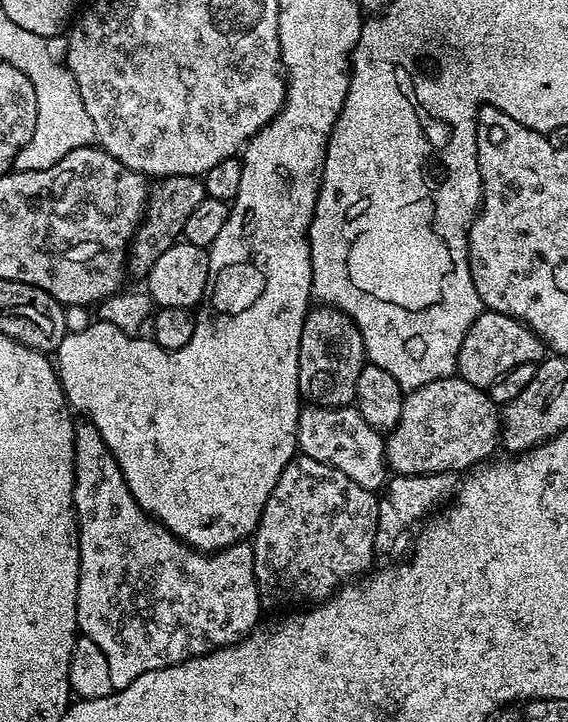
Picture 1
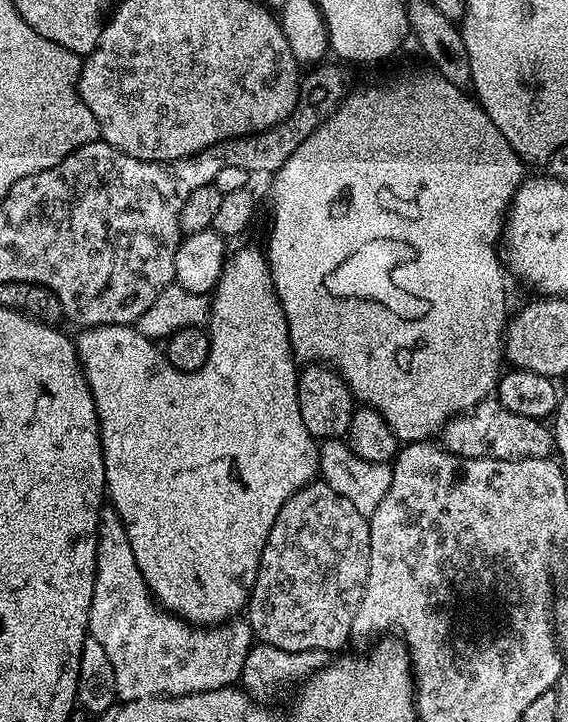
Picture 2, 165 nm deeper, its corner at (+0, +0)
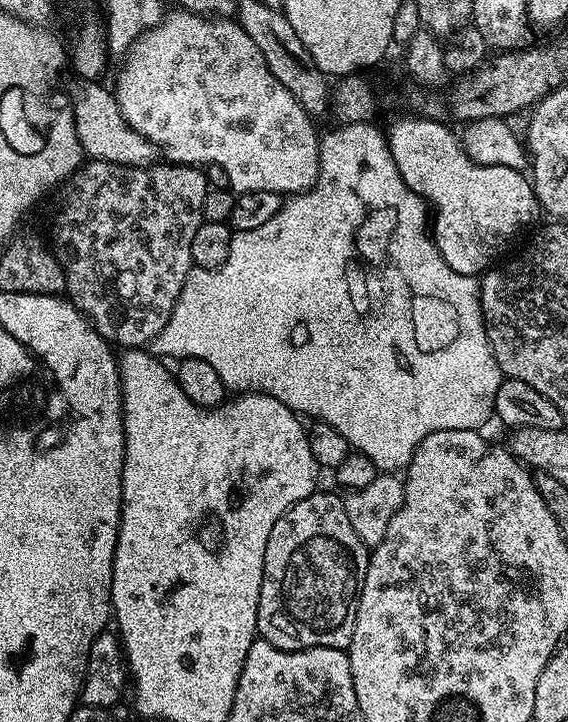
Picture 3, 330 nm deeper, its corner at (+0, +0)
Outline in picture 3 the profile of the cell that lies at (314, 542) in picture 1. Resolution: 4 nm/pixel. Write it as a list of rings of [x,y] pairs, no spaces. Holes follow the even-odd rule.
[[[311,492],[302,502],[290,506],[266,542],[264,577],[256,607],[256,631],[259,639],[270,642],[283,652],[300,652],[303,648],[347,649],[352,640],[356,607],[366,578],[370,549],[354,534],[350,518],[346,518],[344,501],[332,492]]]

